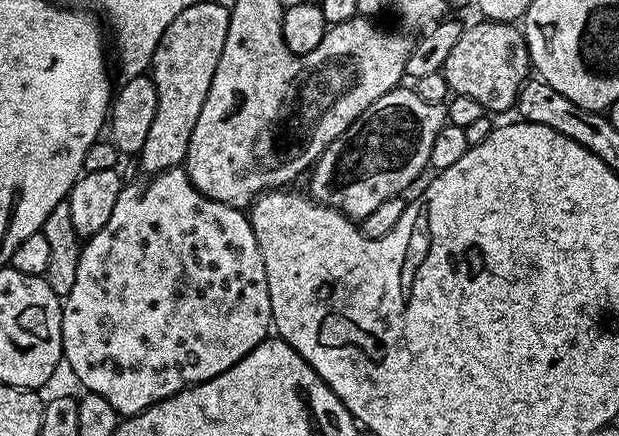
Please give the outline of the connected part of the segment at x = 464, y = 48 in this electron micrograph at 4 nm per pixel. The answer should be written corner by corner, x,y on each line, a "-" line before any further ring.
486,19
480,22
464,28
449,59
445,59
442,72
452,94
469,95
469,99
477,99
488,114
496,115
516,108
519,89
529,80
533,66
523,34
514,24

